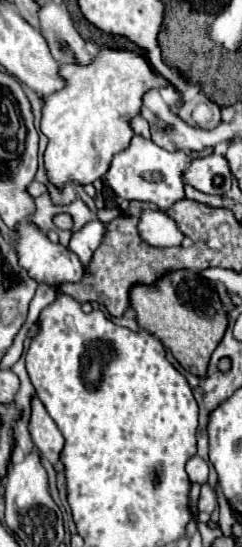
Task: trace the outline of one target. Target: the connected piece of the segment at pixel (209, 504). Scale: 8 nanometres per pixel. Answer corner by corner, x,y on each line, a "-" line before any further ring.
203,484
203,486
201,486
201,498
199,498
199,510
211,514
215,508
217,508
215,494
213,494
213,490
209,488
209,484

